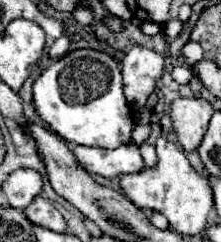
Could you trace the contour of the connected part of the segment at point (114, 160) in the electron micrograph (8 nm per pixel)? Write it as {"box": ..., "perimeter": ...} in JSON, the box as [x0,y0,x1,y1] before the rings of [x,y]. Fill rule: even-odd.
{"box":[69,144,145,178],"perimeter":[[[69,144],[69,148],[75,154],[75,162],[79,162],[79,168],[87,170],[91,176],[115,178],[123,172],[139,172],[145,166],[139,148],[129,144],[123,144],[115,150],[87,148],[77,144]]]}

